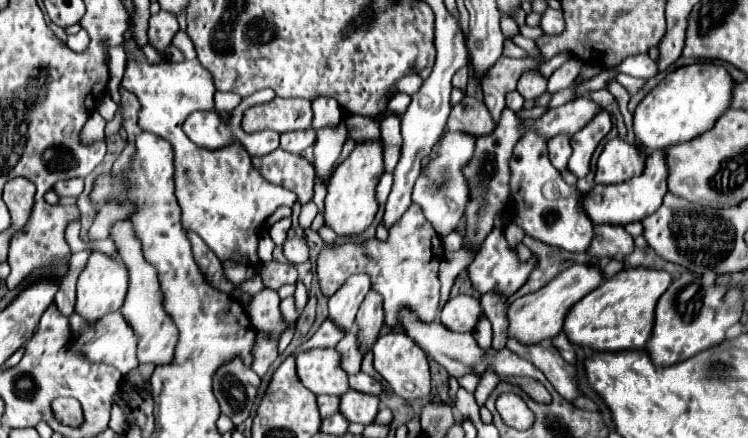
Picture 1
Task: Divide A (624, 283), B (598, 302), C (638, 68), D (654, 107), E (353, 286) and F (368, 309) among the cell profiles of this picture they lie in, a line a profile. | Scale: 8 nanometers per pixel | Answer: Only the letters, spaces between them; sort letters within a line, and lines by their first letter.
A B
C
D
E
F

